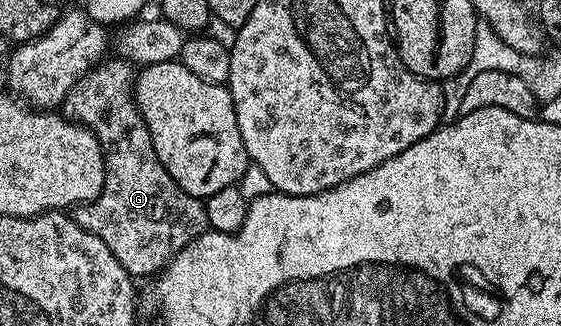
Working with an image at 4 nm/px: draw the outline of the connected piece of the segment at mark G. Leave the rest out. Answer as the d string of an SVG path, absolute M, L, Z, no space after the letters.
M121 59L113 60L89 69L75 83L72 91L68 91L60 106L61 112L71 121L86 126L97 135L102 152L106 154L106 182L100 195L95 201L87 201L85 205L77 206L72 216L74 222L84 227L84 231L92 231L96 239L104 242L104 247L108 247L108 251L116 255L120 267L124 267L124 271L128 271L131 278L153 278L166 268L171 257L179 253L188 242L207 232L206 207L203 198L185 193L176 183L176 179L168 175L164 163L160 163L156 147L152 147L152 135L140 115L138 104L134 101L135 66Z

